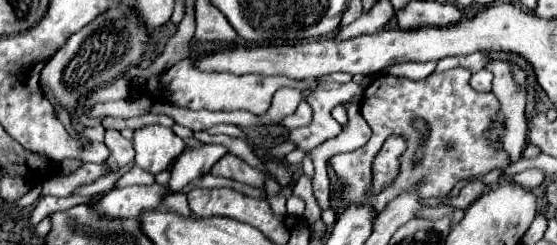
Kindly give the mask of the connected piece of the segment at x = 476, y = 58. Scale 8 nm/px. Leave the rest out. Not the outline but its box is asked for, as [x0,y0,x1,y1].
[437,52,485,68]

